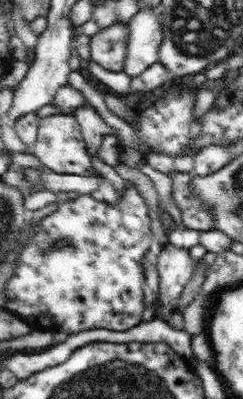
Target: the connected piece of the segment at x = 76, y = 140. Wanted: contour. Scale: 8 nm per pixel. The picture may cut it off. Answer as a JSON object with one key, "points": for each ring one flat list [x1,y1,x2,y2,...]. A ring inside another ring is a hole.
{"points":[[53,114,39,119,38,135,33,145,34,155,45,167,59,174,93,176,97,174,91,166,91,157,84,148,82,130,74,115]]}

